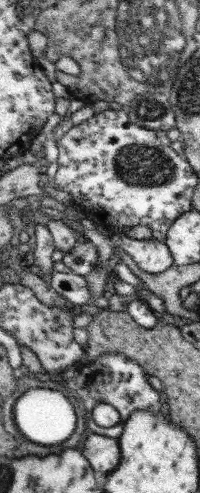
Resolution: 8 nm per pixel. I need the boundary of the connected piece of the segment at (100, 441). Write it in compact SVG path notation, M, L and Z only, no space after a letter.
M94 432L92 437L86 441L83 451L86 457L90 457L90 463L94 465L94 469L98 471L110 473L122 464L120 463L123 458L120 439Z

